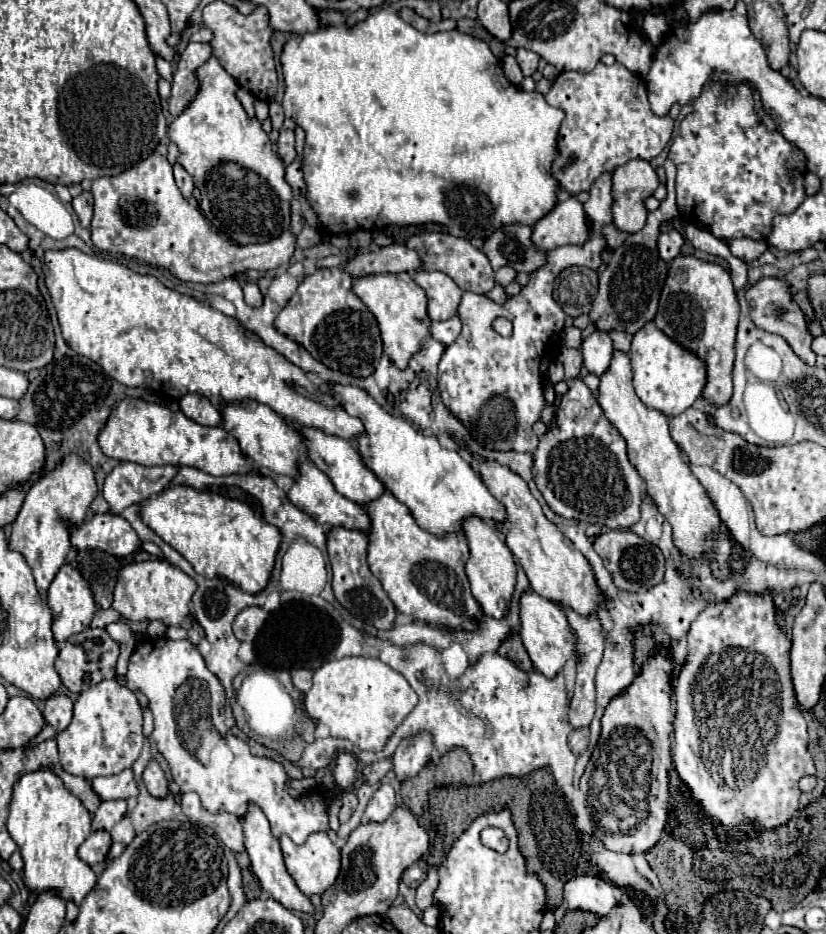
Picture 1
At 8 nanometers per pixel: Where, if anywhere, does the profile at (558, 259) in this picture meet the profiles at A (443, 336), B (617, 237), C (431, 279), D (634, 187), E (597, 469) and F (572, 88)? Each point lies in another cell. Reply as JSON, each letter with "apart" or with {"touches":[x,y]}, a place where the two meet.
{"A":{"touches":[459,332]},"B":{"touches":[604,235]},"C":{"touches":[459,302]},"D":{"touches":[612,198]},"E":{"touches":[537,445]},"F":{"touches":[598,177]}}

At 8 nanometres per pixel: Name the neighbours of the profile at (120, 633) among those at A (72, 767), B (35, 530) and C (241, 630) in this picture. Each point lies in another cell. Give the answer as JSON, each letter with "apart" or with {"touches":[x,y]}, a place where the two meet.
{"A":{"touches":[120,683]},"B":"apart","C":"apart"}

